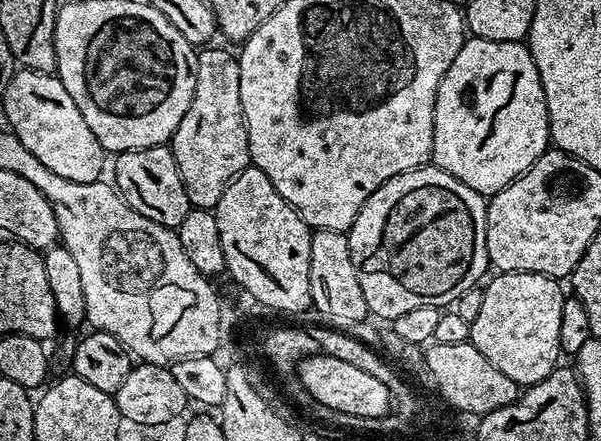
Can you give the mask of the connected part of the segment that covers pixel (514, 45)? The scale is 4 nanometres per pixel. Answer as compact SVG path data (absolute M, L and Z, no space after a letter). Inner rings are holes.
M478 36L466 39L465 44L455 54L455 62L447 66L447 74L443 74L443 82L439 82L439 90L435 94L435 122L433 123L433 155L432 163L442 168L447 174L451 174L459 182L471 186L471 190L480 192L488 198L493 193L503 190L513 180L518 180L535 161L541 157L550 147L549 115L547 114L547 102L543 94L543 82L539 78L539 70L533 61L533 55L529 53L524 43L512 40L511 42L491 42Z

